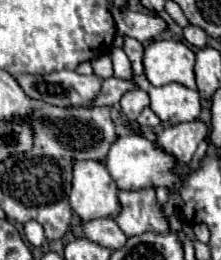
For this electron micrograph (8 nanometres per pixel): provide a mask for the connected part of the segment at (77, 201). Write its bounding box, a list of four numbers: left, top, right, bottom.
[70,160,120,222]

